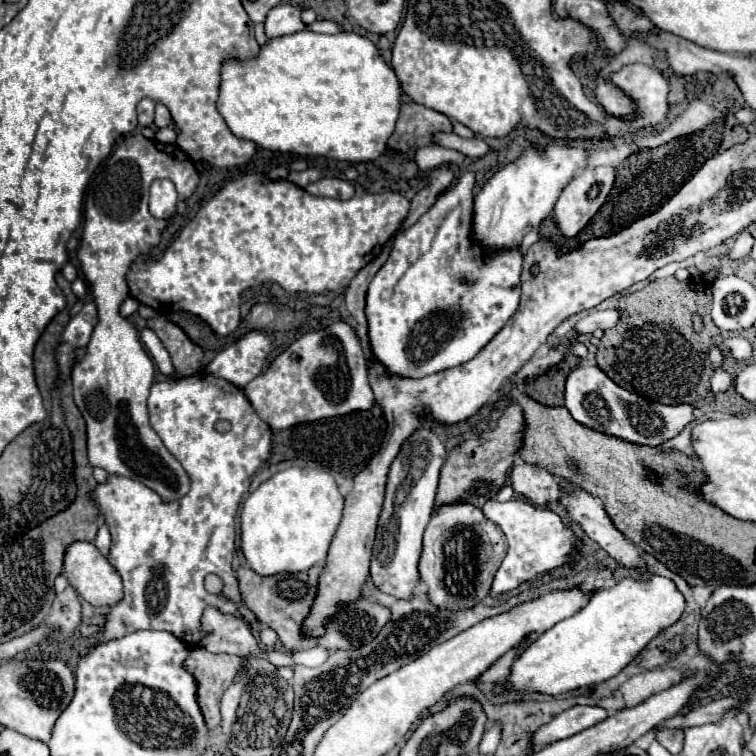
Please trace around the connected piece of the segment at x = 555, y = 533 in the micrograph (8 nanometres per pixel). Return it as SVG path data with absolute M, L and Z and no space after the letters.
M510 499L506 503L486 501L482 513L494 521L508 539L508 553L504 563L494 575L494 583L490 589L490 597L498 599L512 589L518 589L526 581L534 581L538 575L552 573L564 565L578 565L580 561L580 539L562 523L558 513L544 505L532 505L526 499Z

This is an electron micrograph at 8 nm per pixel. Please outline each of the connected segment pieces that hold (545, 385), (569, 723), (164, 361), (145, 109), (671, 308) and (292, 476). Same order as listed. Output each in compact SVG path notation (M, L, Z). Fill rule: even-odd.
M564 357L564 361L552 369L548 369L546 375L536 377L532 383L526 383L526 393L548 407L560 407L564 405L564 383L566 375L580 363L576 357Z
M576 705L560 715L556 715L550 723L542 725L534 737L532 737L532 747L544 747L560 739L568 739L588 727L594 727L596 723L604 721L608 717L608 711L604 707L592 707L592 705Z
M144 327L144 329L140 329L140 341L142 341L142 343L148 347L148 351L152 353L158 369L160 369L164 375L166 375L166 373L172 375L172 361L170 361L168 353L166 353L164 345L162 345L160 339L156 337L156 333L154 333L152 329Z
M142 99L138 103L138 123L142 127L150 127L154 121L154 101L152 99Z
M674 277L652 279L644 289L622 295L618 299L618 325L604 331L600 339L598 367L620 387L650 401L702 407L704 395L710 391L710 377L714 375L708 347L722 341L720 331L710 319L710 301L712 297L698 291L692 281L678 281ZM694 315L702 317L702 331L694 331Z
M288 467L284 471L278 471L268 481L264 481L254 493L250 493L242 507L242 515L240 515L242 553L248 565L258 575L274 575L282 571L286 573L306 571L312 565L324 563L330 541L340 525L342 509L344 509L344 497L340 495L332 475L318 469L306 469L306 467Z

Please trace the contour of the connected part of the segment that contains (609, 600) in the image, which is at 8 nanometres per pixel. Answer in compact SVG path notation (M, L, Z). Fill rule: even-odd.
M648 575L646 579L626 577L612 587L604 587L592 593L588 605L574 613L568 619L562 619L552 629L542 633L512 665L512 675L508 687L540 691L548 695L560 695L584 685L602 683L614 675L618 675L660 631L674 625L686 609L686 599L678 591L672 579L660 575Z

